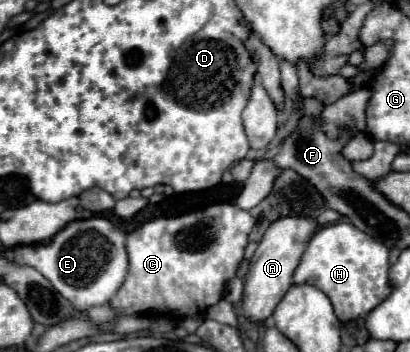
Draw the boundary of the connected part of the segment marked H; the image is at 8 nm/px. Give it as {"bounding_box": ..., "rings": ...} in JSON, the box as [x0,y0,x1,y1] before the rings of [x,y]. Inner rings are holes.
{"bounding_box":[293,222,389,322],"rings":[[[337,222],[319,228],[313,238],[307,244],[307,250],[301,256],[301,262],[293,274],[293,284],[313,284],[319,290],[323,290],[335,308],[335,314],[341,322],[347,322],[357,316],[365,316],[371,312],[381,300],[389,294],[389,250],[383,248],[377,240],[371,240],[365,232],[359,232],[353,224],[349,222]]]}

